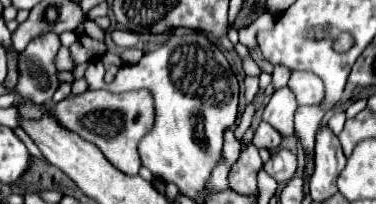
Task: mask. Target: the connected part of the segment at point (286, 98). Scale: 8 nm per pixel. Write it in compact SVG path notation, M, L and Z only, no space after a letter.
M289 86L279 88L271 96L269 104L265 106L263 120L269 120L269 124L273 124L283 136L291 136L293 134L293 114L295 114L297 106L299 104L297 104L291 88Z

